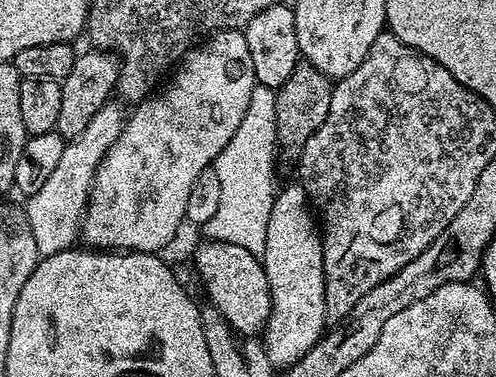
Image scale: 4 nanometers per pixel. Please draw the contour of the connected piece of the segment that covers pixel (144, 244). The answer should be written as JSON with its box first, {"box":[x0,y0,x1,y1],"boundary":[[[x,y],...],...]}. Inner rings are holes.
{"box":[82,28,256,253],"boundary":[[[225,28],[196,43],[158,89],[159,96],[158,92],[152,94],[132,107],[135,109],[126,117],[117,142],[103,155],[83,214],[82,243],[95,250],[162,253],[162,248],[178,234],[179,227],[184,227],[185,205],[193,182],[197,182],[197,174],[212,167],[229,138],[237,134],[237,126],[241,126],[241,118],[245,118],[245,110],[249,110],[249,98],[256,83],[245,31]]]}

